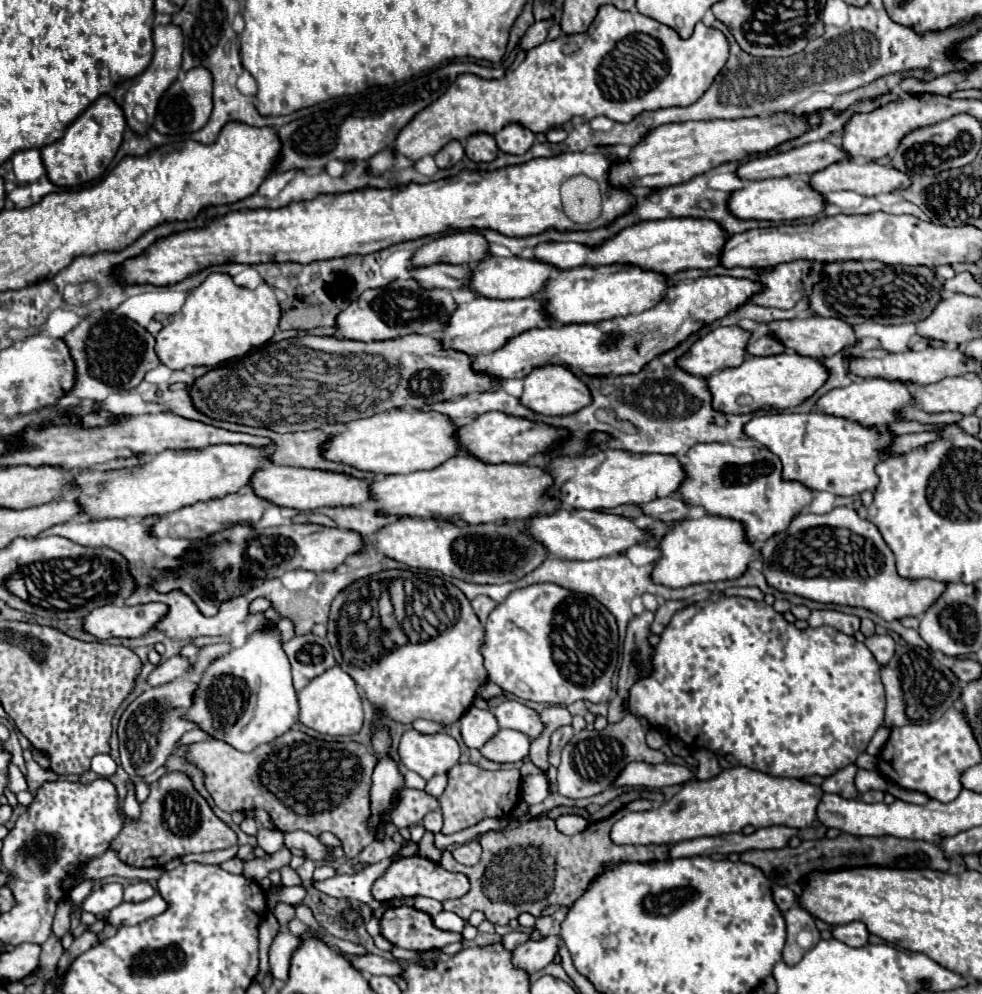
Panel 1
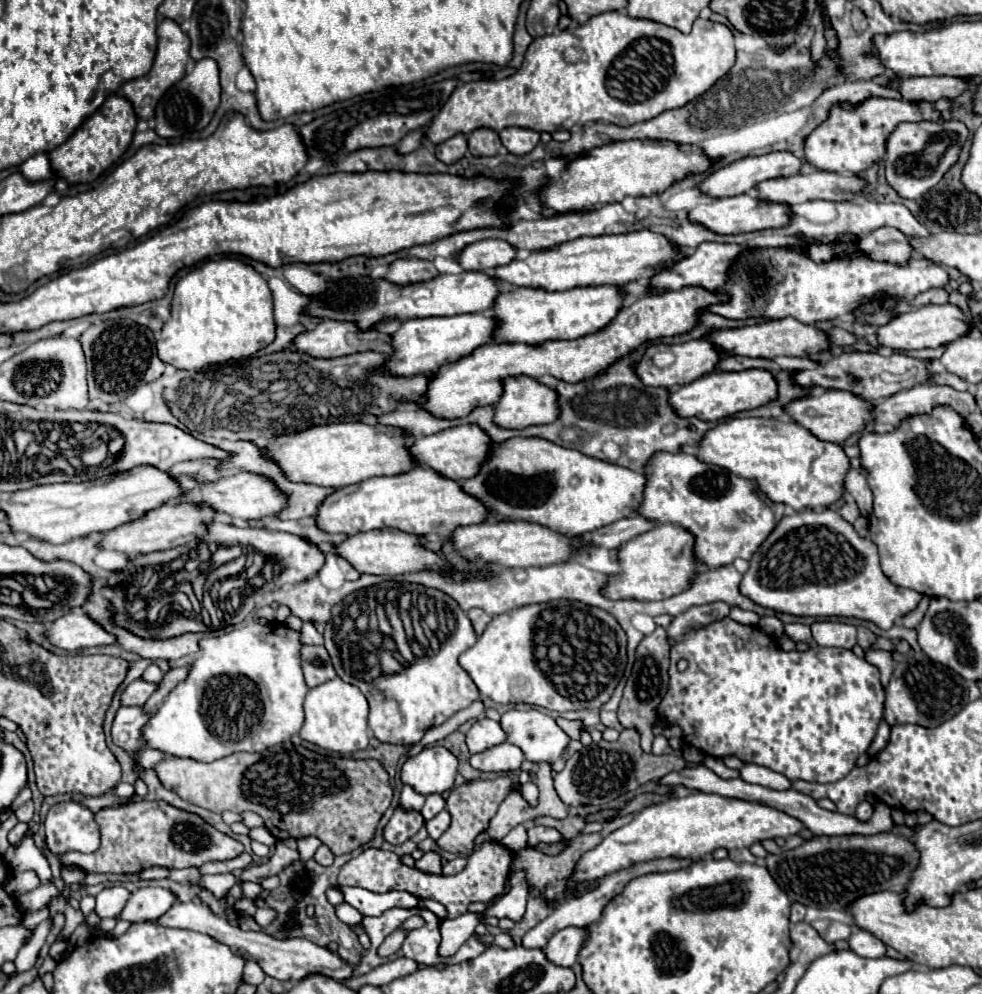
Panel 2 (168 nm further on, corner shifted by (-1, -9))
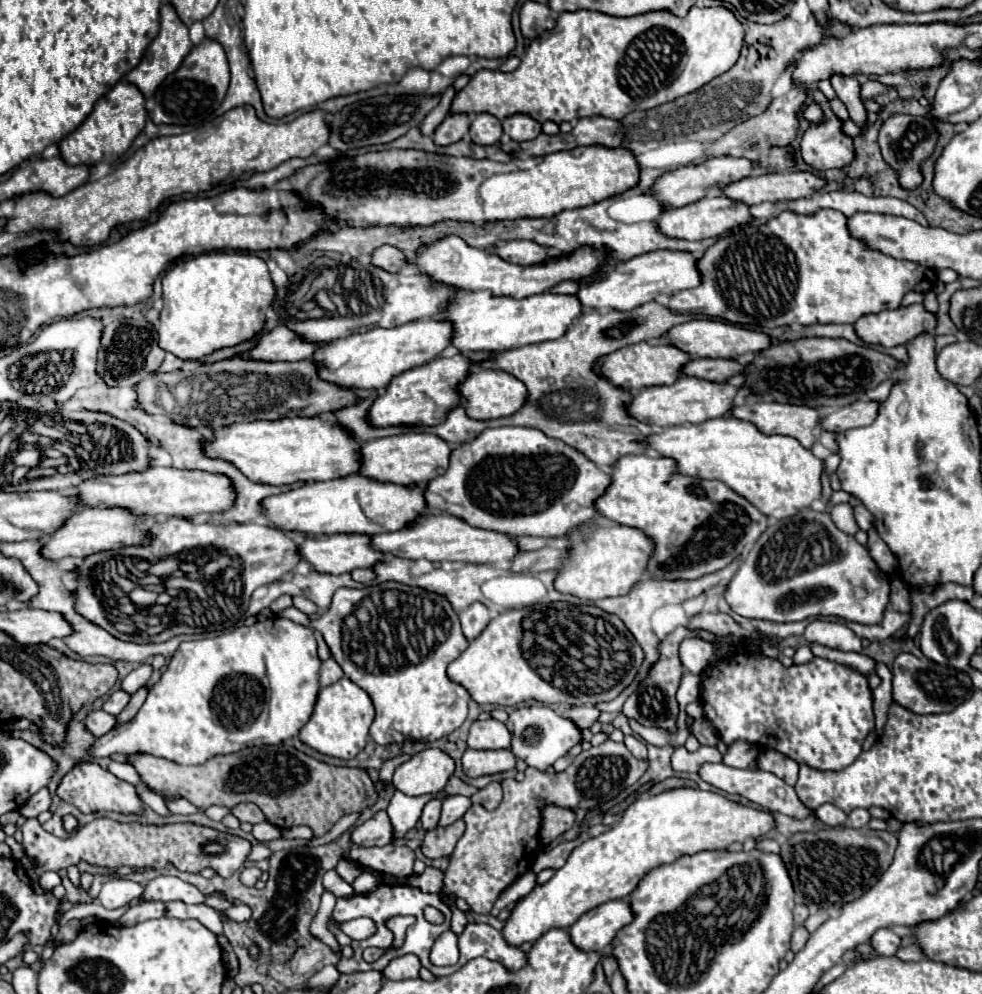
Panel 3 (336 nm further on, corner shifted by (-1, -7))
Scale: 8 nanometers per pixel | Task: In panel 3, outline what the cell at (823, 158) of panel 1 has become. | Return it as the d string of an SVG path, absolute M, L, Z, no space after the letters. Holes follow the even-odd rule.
M711 157L703 161L701 165L689 165L689 167L679 167L675 171L663 173L653 187L653 195L661 199L667 207L683 207L689 203L695 203L707 195L711 189L723 189L725 185L733 181L741 181L749 177L755 169L755 163L747 157Z

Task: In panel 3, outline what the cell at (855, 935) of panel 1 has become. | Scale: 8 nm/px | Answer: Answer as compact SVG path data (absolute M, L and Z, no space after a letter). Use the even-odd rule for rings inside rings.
M877 929L869 941L869 945L875 949L877 955L883 955L883 957L893 957L895 951L899 949L899 943L901 939L891 933L889 929Z

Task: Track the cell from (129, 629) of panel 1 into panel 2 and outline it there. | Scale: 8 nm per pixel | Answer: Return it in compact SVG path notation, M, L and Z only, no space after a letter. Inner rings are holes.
M69 611L69 615L63 615L61 619L49 623L45 629L45 639L51 645L67 651L115 643L113 635L103 631L101 625L91 621L81 611Z

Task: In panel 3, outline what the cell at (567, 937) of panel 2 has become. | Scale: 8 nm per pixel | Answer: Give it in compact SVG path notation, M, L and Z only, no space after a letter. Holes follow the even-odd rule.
M625 899L607 901L587 911L581 919L577 919L569 927L571 943L585 953L603 951L611 943L615 933L623 925L627 925L631 919L633 919L633 913Z

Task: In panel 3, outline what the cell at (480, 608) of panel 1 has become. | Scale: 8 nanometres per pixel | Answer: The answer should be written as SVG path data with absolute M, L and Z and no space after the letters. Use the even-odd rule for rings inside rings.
M473 603L465 611L459 613L459 619L461 619L461 627L463 627L465 637L469 641L473 641L487 627L487 623L489 623L489 609L485 605L481 605L481 603Z

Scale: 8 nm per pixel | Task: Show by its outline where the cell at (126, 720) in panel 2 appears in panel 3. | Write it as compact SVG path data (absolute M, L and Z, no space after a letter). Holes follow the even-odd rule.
M95 711L87 717L87 729L95 735L95 737L103 737L107 735L109 731L113 731L117 727L119 719L117 715L111 715L111 713L105 713L105 711Z

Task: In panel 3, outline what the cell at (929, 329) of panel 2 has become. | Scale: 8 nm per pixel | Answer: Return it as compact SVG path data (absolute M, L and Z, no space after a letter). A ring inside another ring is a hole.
M923 305L899 307L885 313L873 313L861 317L855 323L857 335L869 345L895 347L905 345L921 333L933 333L937 327L937 315L927 311Z

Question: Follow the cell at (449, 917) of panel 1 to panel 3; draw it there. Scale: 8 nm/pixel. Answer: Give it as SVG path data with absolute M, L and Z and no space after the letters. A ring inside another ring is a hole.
M453 931L441 933L431 949L431 963L433 965L455 965L457 959L459 959L457 935Z

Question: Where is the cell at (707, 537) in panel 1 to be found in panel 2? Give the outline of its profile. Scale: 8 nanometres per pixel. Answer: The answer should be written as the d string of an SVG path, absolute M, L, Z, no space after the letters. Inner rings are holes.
M659 523L653 529L629 539L619 547L617 553L619 571L607 577L605 587L601 587L601 595L607 599L637 599L637 601L655 601L677 595L691 585L695 575L695 559L693 559L693 535L683 527L671 523Z

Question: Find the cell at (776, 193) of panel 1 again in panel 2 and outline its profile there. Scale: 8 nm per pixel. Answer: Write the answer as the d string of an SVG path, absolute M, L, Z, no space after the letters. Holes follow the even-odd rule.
M743 193L735 197L725 197L725 199L715 199L705 205L697 205L689 211L689 221L697 223L713 233L719 235L735 235L735 233L747 233L747 231L761 231L761 229L771 229L771 227L785 227L789 225L789 209L787 205L775 205L775 203L765 203L757 199L755 195Z

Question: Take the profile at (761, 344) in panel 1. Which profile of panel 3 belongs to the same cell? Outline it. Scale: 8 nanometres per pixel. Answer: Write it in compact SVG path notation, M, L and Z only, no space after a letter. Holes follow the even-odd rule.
M693 359L683 369L685 375L717 381L717 383L723 383L741 371L743 371L743 365L733 359Z

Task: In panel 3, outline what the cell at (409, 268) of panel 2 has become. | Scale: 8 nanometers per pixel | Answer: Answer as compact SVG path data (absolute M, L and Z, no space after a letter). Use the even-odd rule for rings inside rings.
M385 245L381 249L375 249L371 257L373 257L373 265L377 265L377 267L389 271L389 273L399 273L405 265L409 265L403 251L395 249L395 247L389 247L389 245Z

